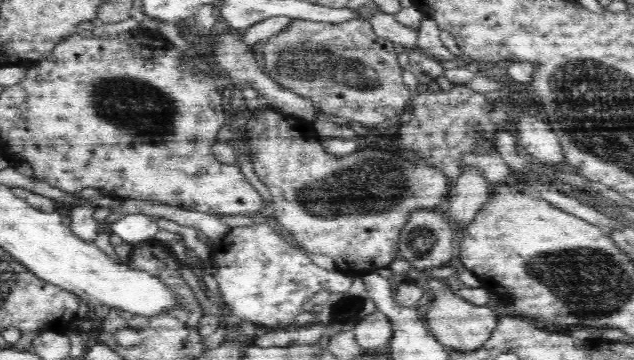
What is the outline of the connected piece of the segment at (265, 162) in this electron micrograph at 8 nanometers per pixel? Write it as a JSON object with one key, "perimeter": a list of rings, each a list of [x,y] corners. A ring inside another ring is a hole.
{"perimeter":[[[270,107],[257,109],[248,119],[245,129],[253,170],[259,181],[268,187],[272,199],[275,199],[275,219],[292,235],[294,241],[311,253],[331,257],[337,269],[347,275],[359,278],[389,267],[398,250],[400,230],[409,217],[415,211],[437,209],[441,203],[449,202],[454,192],[450,177],[436,165],[429,165],[427,161],[409,163],[391,151],[375,151],[371,147],[351,157],[331,155],[325,151],[321,140],[301,139],[300,130],[292,123],[285,123],[293,119],[293,116],[281,114]]]}

